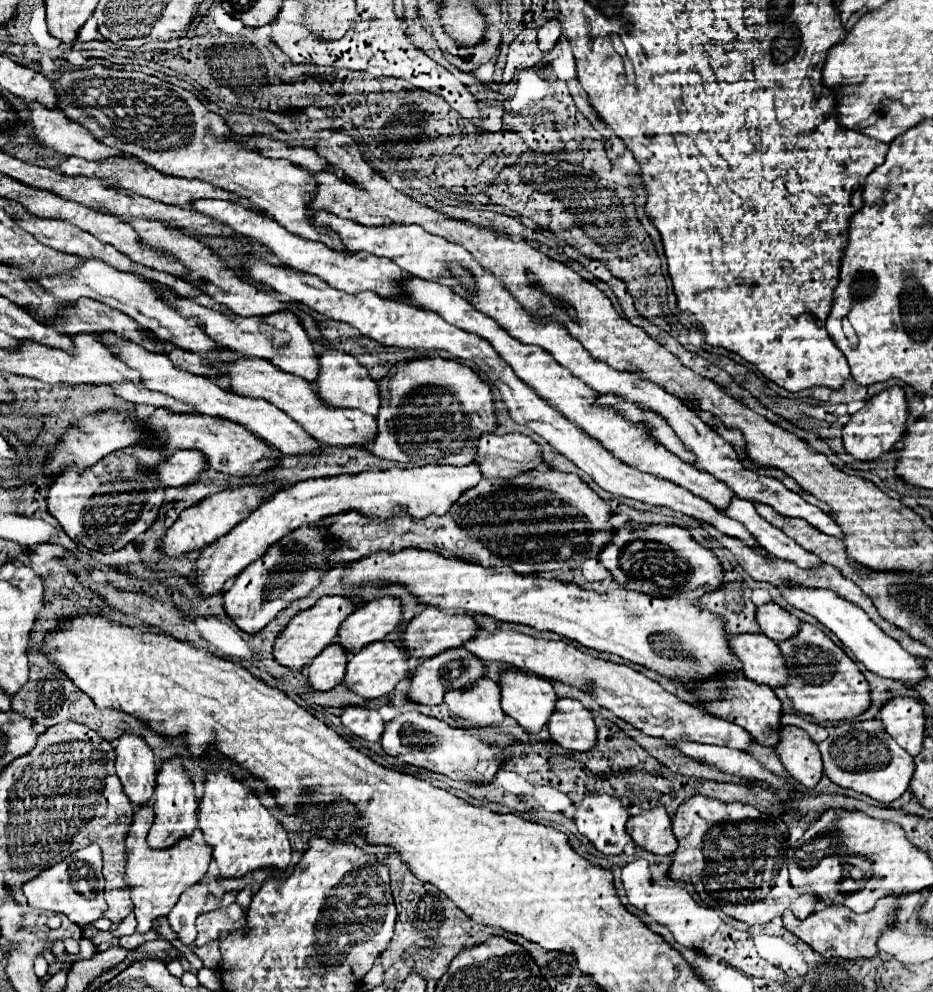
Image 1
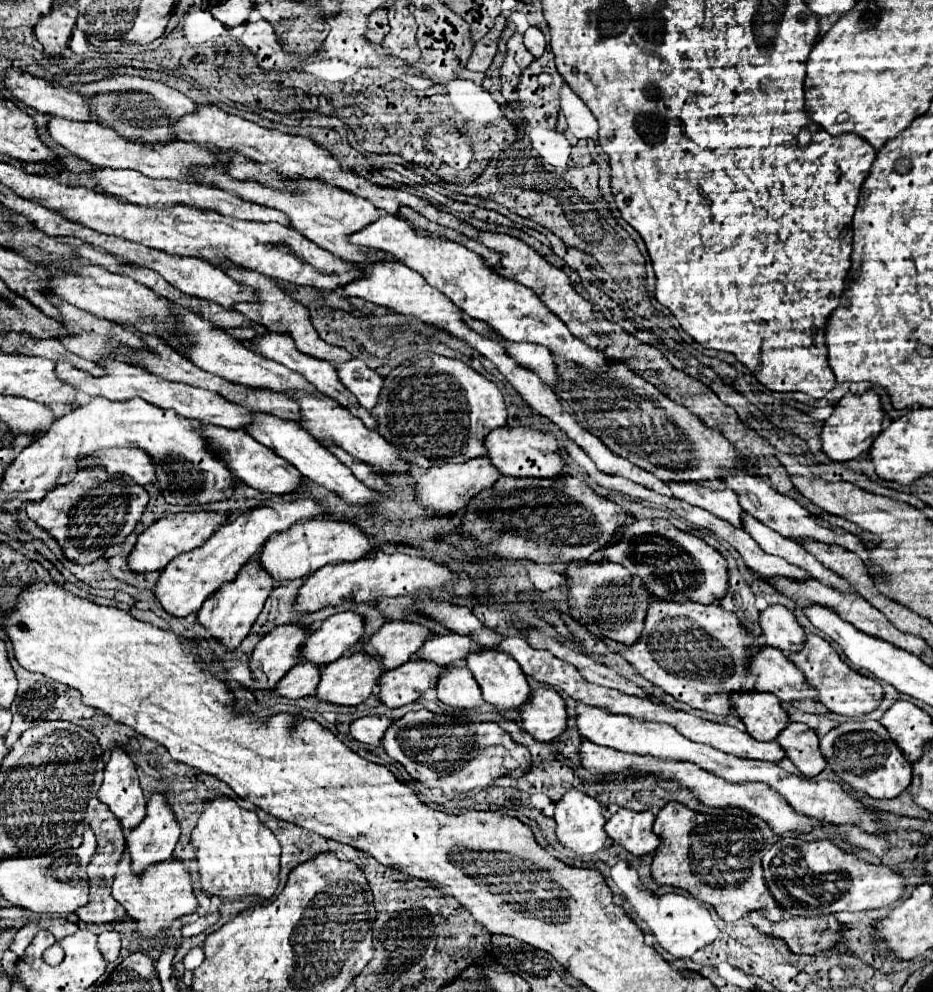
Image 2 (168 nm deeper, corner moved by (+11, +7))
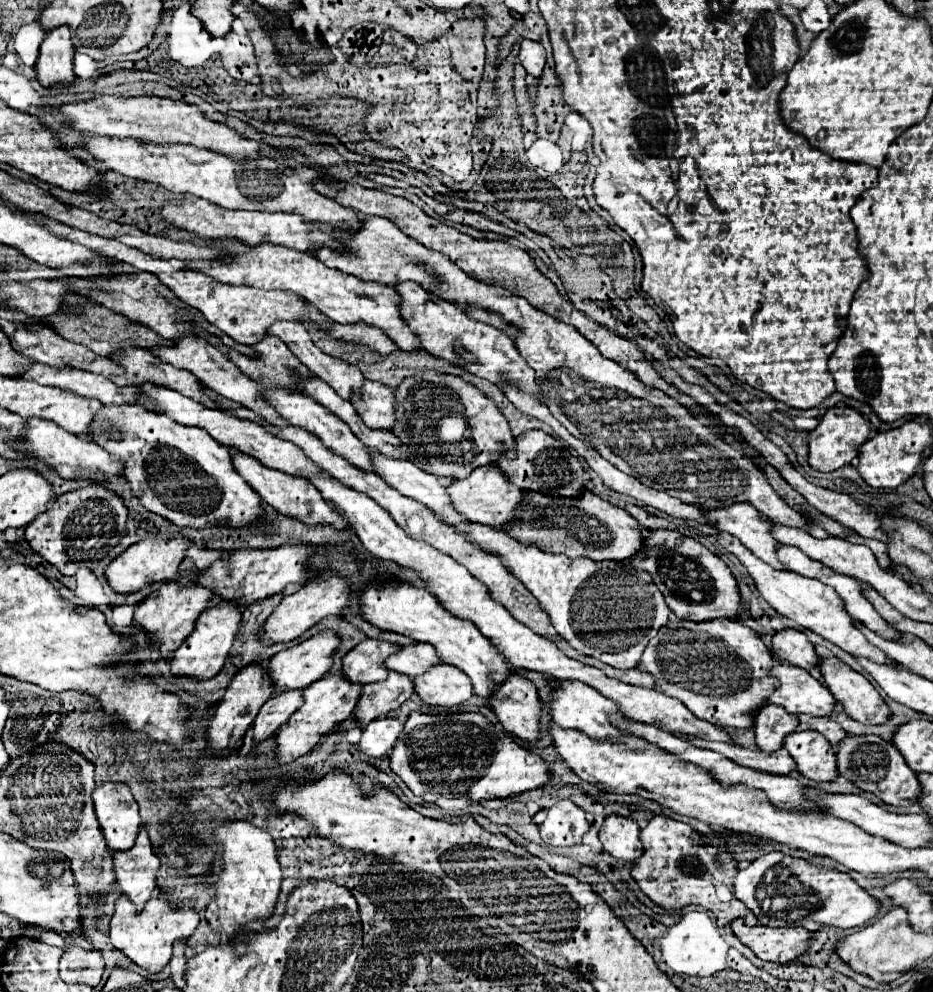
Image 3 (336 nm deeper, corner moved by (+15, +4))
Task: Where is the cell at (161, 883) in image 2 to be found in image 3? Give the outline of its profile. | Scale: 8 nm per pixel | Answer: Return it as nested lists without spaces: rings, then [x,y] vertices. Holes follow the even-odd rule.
[[[159,892],[145,904],[141,912],[137,912],[135,904],[125,894],[121,894],[115,900],[115,914],[111,918],[111,944],[123,950],[135,964],[143,966],[151,974],[161,972],[171,960],[173,942],[177,938],[189,938],[199,924],[199,914],[191,906],[171,902],[167,896],[167,892]]]

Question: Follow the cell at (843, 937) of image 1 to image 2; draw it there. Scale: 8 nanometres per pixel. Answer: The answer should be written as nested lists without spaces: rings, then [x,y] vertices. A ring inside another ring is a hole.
[[[761,911],[749,915],[751,925],[769,937],[777,937],[797,955],[815,955],[829,951],[841,939],[841,923],[833,915],[821,917],[791,917],[777,923],[767,921]]]

